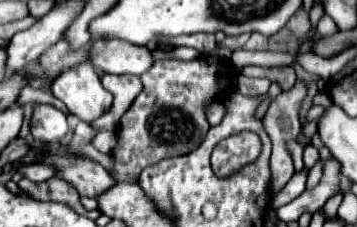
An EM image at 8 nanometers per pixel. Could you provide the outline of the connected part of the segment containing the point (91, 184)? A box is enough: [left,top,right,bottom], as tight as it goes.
[47,155,117,197]

